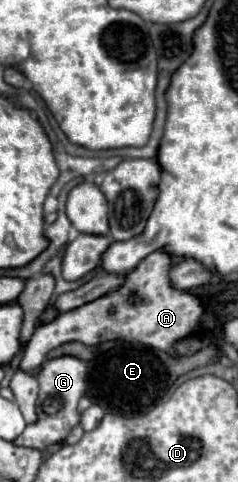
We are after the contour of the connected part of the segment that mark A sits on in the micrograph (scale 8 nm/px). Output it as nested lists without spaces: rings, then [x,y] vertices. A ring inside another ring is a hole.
[[[153,252],[141,260],[141,266],[127,274],[125,286],[121,286],[117,292],[97,298],[81,308],[59,314],[53,322],[39,326],[33,338],[25,344],[25,354],[21,358],[19,370],[37,376],[41,364],[47,360],[47,352],[67,342],[99,344],[107,340],[135,340],[145,346],[165,350],[171,356],[177,356],[173,344],[191,336],[197,330],[203,306],[197,296],[171,288],[169,268],[171,256],[165,252]]]

